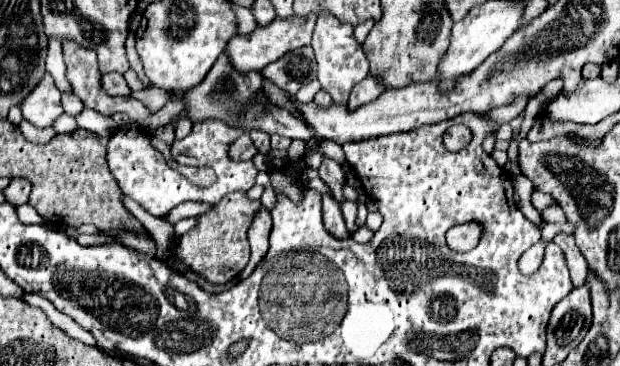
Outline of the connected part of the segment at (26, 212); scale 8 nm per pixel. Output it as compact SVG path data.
M23 204L17 208L17 214L19 214L19 220L23 224L43 224L45 220L37 214L37 210L33 210L29 204Z

